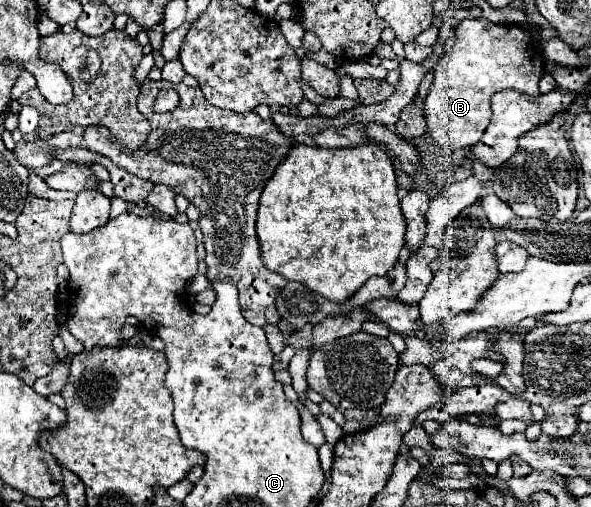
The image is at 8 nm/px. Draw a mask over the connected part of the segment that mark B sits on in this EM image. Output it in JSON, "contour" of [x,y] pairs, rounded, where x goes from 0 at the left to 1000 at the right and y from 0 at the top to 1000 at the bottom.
{"contour":[[[788,36],[778,43],[783,53],[780,77],[770,77],[766,93],[760,93],[750,112],[743,116],[736,132],[736,152],[726,172],[726,183],[719,191],[719,243],[726,250],[726,262],[733,274],[753,294],[753,298],[773,298],[783,290],[804,286],[817,258],[827,247],[831,235],[831,215],[827,215],[827,195],[834,183],[851,179],[851,176],[871,176],[882,183],[895,187],[912,187],[912,152],[922,140],[922,112],[912,93],[912,85],[878,49],[851,49],[851,45],[832,45],[812,36]]]}

